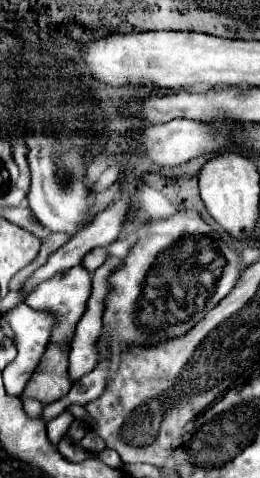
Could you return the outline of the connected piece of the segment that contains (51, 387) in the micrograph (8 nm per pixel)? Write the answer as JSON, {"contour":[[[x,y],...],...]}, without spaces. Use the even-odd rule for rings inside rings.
{"contour":[[[48,346],[40,360],[38,370],[30,378],[23,392],[26,398],[34,398],[47,405],[70,390],[68,380],[68,354],[60,346]]]}

